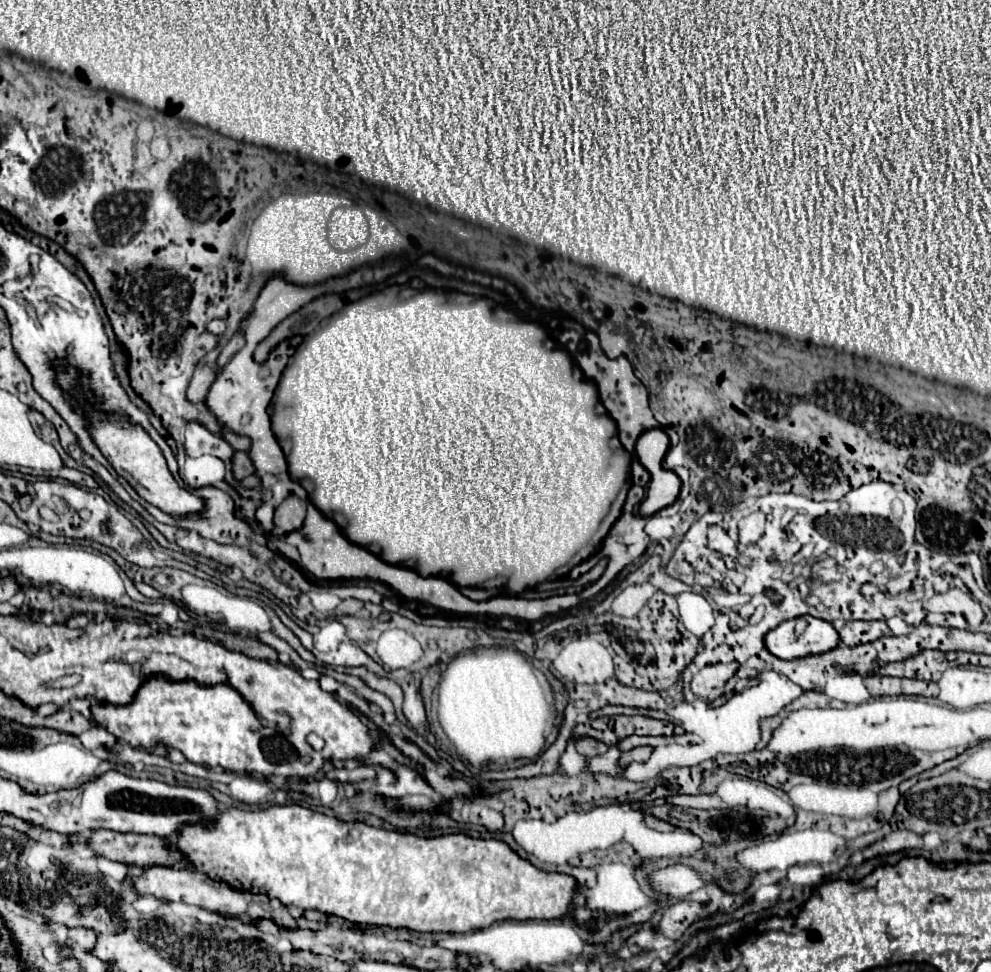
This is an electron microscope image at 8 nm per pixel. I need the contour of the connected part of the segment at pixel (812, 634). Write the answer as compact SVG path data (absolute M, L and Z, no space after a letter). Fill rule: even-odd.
M802 615L768 631L764 645L778 659L798 659L834 649L838 645L838 633L828 621Z

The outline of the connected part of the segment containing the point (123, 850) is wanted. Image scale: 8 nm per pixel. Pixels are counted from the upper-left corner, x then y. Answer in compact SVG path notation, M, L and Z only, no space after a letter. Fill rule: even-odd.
M96 829L86 839L86 845L100 857L120 861L126 865L176 865L182 861L180 853L168 849L168 841L162 837L116 833L108 829Z

